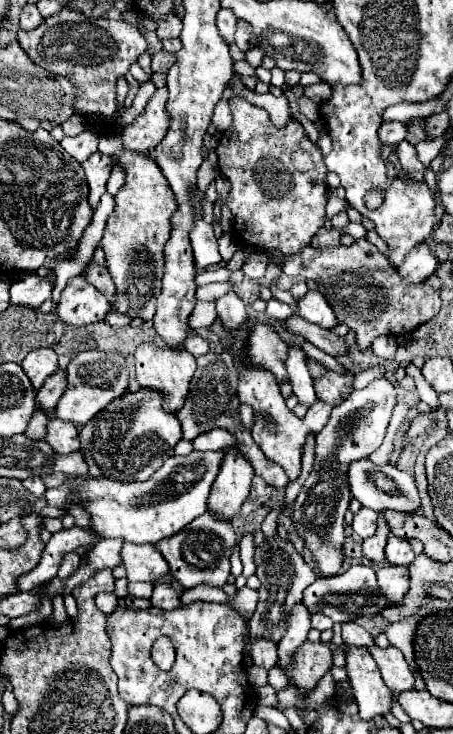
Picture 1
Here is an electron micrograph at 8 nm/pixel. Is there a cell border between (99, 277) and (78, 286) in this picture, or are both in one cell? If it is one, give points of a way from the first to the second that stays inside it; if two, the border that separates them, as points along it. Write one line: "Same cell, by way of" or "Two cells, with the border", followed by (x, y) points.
Two cells, with the border (84, 274), (86, 280), (89, 280), (90, 284), (93, 284), (100, 290), (112, 305)

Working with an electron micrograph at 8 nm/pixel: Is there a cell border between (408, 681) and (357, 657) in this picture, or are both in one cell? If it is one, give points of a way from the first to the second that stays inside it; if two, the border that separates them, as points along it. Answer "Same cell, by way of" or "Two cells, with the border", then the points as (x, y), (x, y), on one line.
Two cells, with the border (367, 647), (368, 652), (378, 665), (386, 686), (393, 693)

